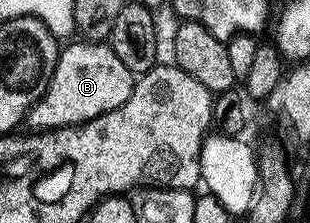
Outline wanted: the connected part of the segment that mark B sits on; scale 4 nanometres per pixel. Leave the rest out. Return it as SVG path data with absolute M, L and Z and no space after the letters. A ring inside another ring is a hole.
M103 43L103 45L66 44L61 50L61 58L53 76L53 82L49 84L49 90L45 92L45 98L28 115L27 125L30 125L28 128L33 131L52 131L71 129L75 125L86 125L88 121L94 121L123 107L123 103L127 103L127 99L131 99L134 84L135 76L119 59L109 43Z

